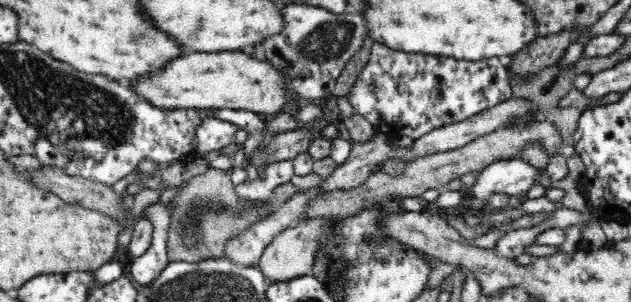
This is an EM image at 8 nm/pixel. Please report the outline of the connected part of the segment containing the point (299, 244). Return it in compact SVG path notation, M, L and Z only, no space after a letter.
M300 220L298 226L286 228L282 234L274 238L274 242L268 244L268 248L262 252L258 268L266 274L270 284L274 282L290 282L300 276L312 276L312 264L314 264L314 254L318 252L322 238L330 232L334 226L334 220Z

